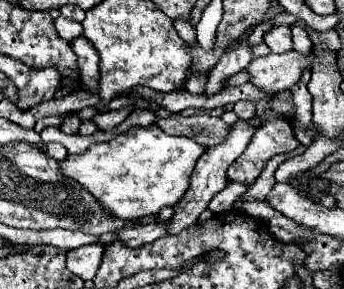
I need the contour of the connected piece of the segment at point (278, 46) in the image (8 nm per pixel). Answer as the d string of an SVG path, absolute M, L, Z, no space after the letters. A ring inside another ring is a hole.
M274 26L266 36L264 42L268 44L268 48L276 54L284 54L288 50L292 50L292 32L288 26Z

